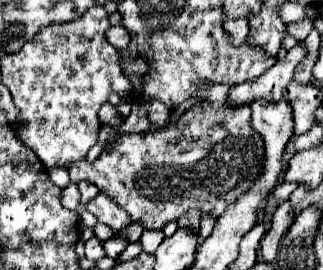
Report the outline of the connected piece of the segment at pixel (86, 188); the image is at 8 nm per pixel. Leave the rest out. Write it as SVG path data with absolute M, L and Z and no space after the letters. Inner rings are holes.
M80 181L80 183L78 183L78 189L80 189L80 193L82 193L82 203L88 203L92 197L96 197L96 195L100 193L98 187L92 185L92 183L88 183L88 181Z

